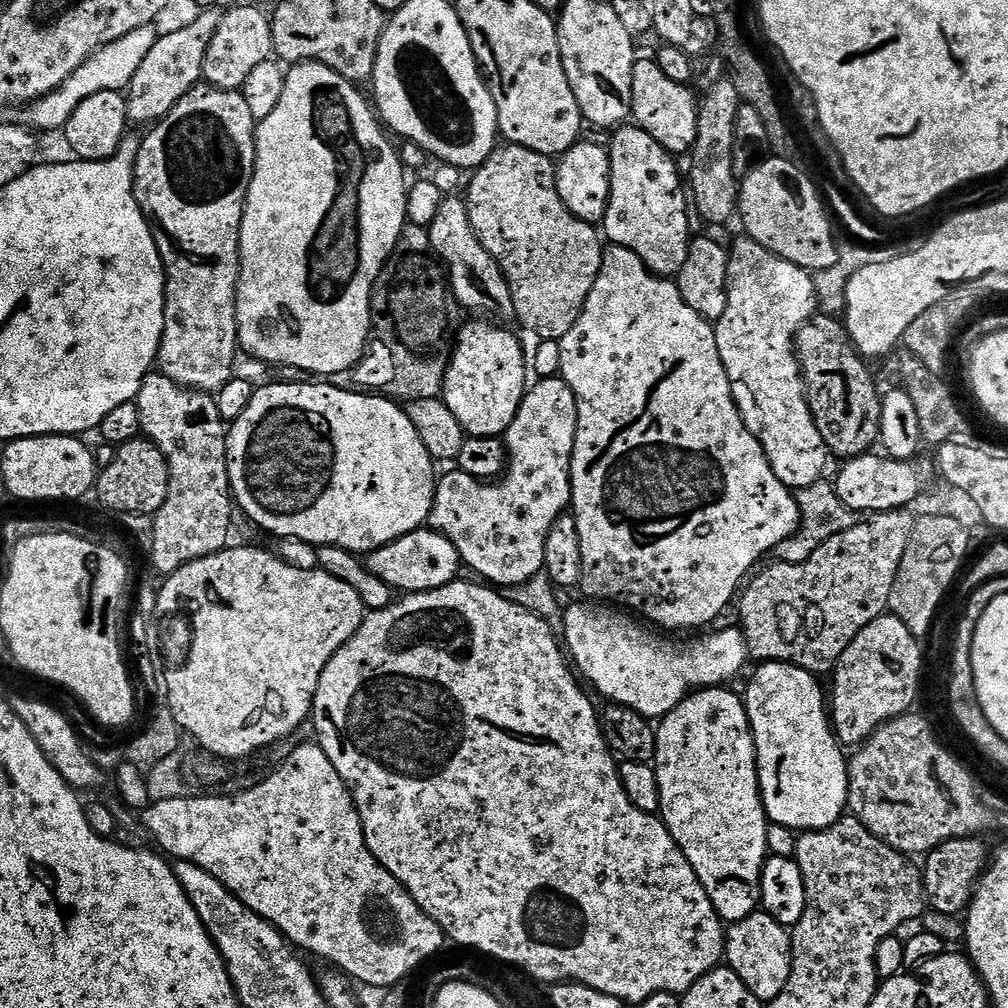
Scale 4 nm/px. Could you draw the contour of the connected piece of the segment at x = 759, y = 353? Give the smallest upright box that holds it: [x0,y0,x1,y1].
[714,238,830,490]

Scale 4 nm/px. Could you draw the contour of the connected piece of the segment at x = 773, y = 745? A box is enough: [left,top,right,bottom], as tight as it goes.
[743,662,848,833]

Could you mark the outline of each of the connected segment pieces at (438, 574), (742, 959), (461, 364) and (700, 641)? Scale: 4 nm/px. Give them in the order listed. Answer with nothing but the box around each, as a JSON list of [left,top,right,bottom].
[[366,530,462,594],[725,910,792,1004],[442,318,530,437],[563,602,749,718]]

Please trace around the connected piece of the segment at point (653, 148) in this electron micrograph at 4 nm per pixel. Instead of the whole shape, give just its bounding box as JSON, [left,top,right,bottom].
[602,122,694,278]

